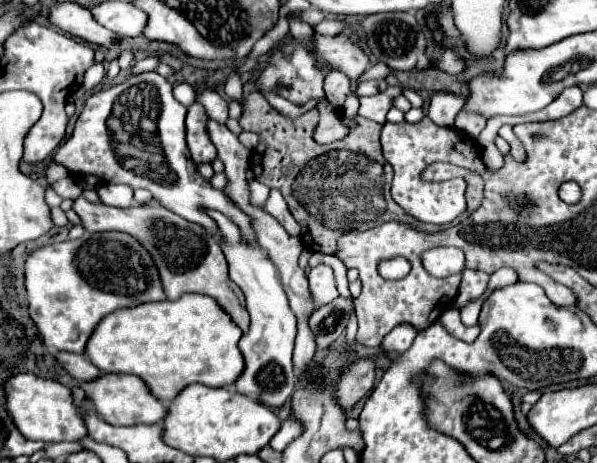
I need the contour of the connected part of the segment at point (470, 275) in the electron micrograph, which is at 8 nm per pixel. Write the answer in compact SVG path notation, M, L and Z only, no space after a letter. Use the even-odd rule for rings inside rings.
M464 268L462 270L462 282L458 288L458 298L456 298L456 308L462 308L466 302L482 296L482 292L486 290L488 278L490 276L486 272Z

